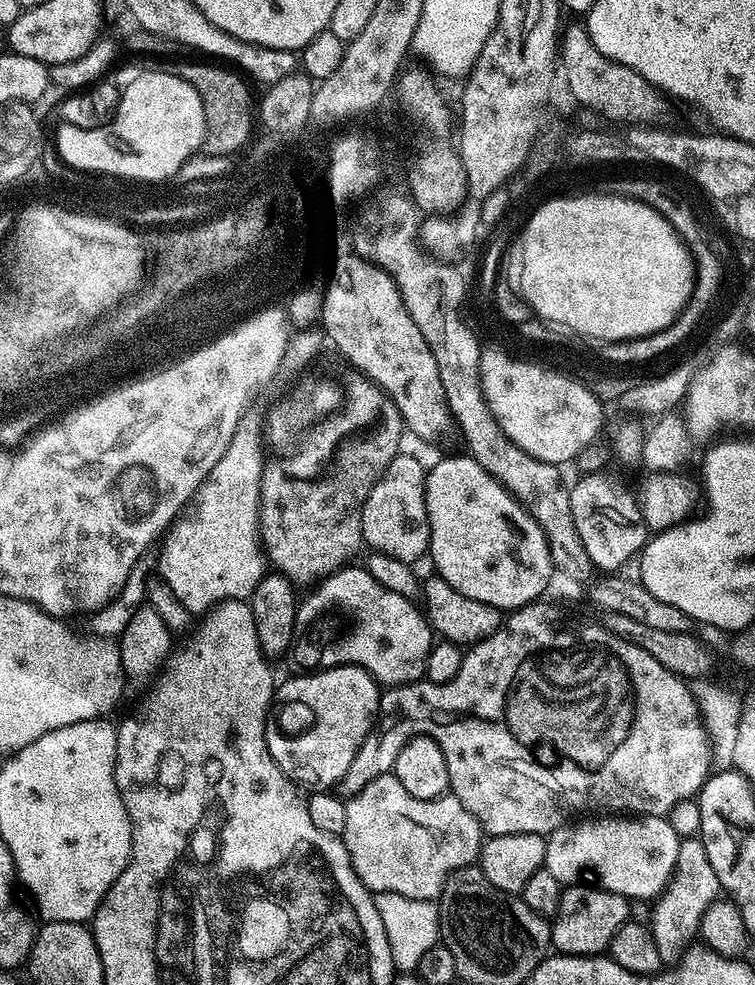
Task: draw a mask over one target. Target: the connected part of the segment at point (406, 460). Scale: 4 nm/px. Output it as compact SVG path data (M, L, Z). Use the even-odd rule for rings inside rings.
M398 454L392 459L390 466L386 466L382 478L374 486L374 490L370 490L362 506L360 534L363 543L369 549L384 552L387 556L415 565L416 559L427 553L430 542L430 522L426 514L424 489L426 464L416 456L404 455Z

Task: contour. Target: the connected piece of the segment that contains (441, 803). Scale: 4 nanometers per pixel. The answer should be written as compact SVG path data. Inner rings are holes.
M389 774L374 778L374 782L370 782L370 786L366 786L358 795L351 797L351 799L347 801L346 830L344 831L342 839L346 850L350 854L350 862L358 874L358 878L368 887L369 892L373 894L389 892L390 894L402 894L402 898L435 901L444 888L444 881L447 880L452 873L457 872L459 868L466 868L477 863L482 843L482 829L480 823L474 818L474 814L470 814L470 810L466 810L466 806L462 806L462 802L458 802L456 796L445 794L438 798L430 798L429 800L414 798L414 794L409 794L406 789L402 787L402 782L398 782L395 774Z

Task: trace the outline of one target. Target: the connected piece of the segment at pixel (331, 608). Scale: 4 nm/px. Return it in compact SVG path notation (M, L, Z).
M345 566L336 572L329 573L319 581L320 584L308 597L299 601L296 609L296 632L292 635L292 646L290 649L290 657L297 664L300 670L323 670L326 668L341 668L343 664L354 664L357 668L365 668L377 681L384 686L395 686L397 684L411 684L424 676L424 667L426 666L426 658L430 654L434 643L434 633L428 619L424 617L423 611L419 607L412 605L413 601L402 594L394 594L394 590L386 590L386 586L382 586L382 582L378 582L370 575L362 566Z

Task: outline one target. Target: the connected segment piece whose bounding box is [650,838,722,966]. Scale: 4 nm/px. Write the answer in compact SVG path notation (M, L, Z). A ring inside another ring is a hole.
M698 838L681 839L676 869L673 870L667 887L651 905L653 908L650 927L654 942L658 946L661 965L679 964L690 945L697 939L706 908L718 899L721 892L718 874L714 874L714 866L710 866L710 858L706 858L706 846L703 842Z

